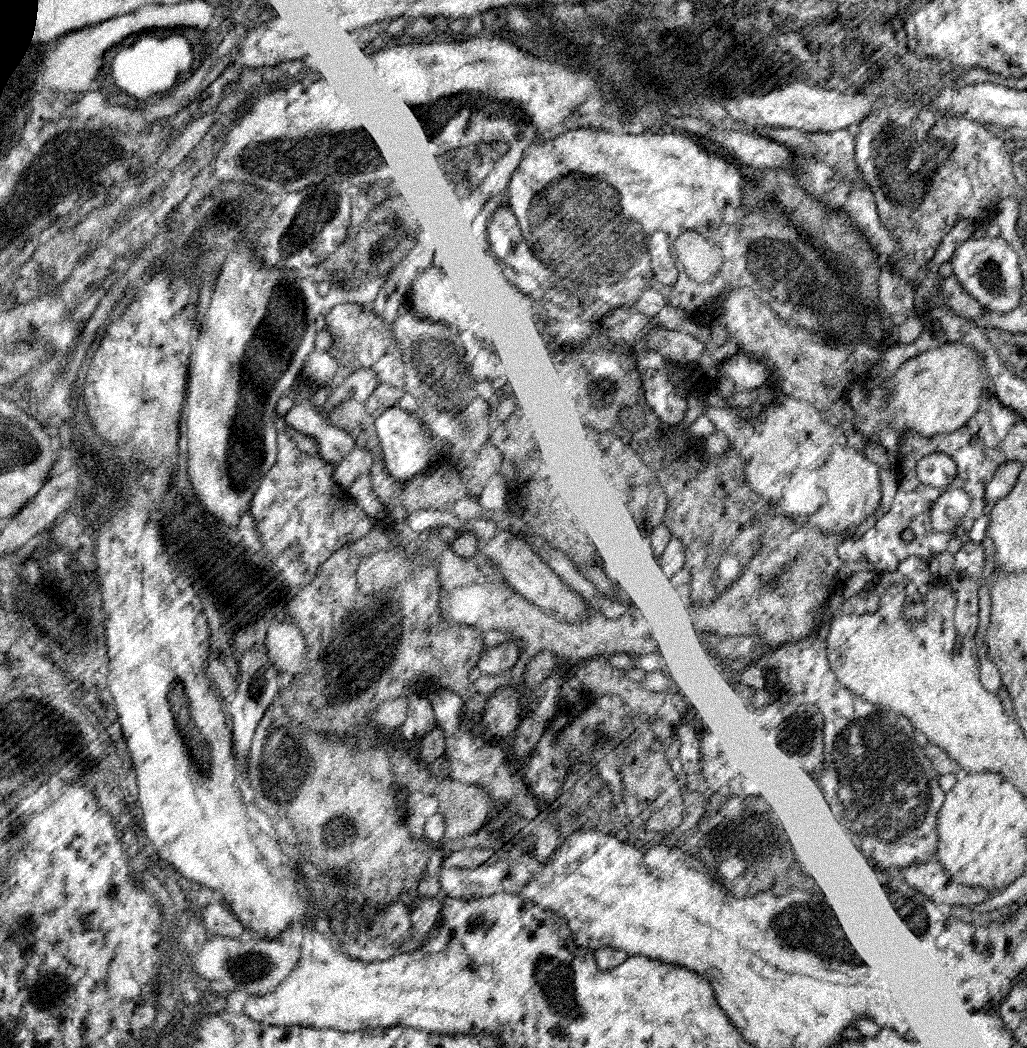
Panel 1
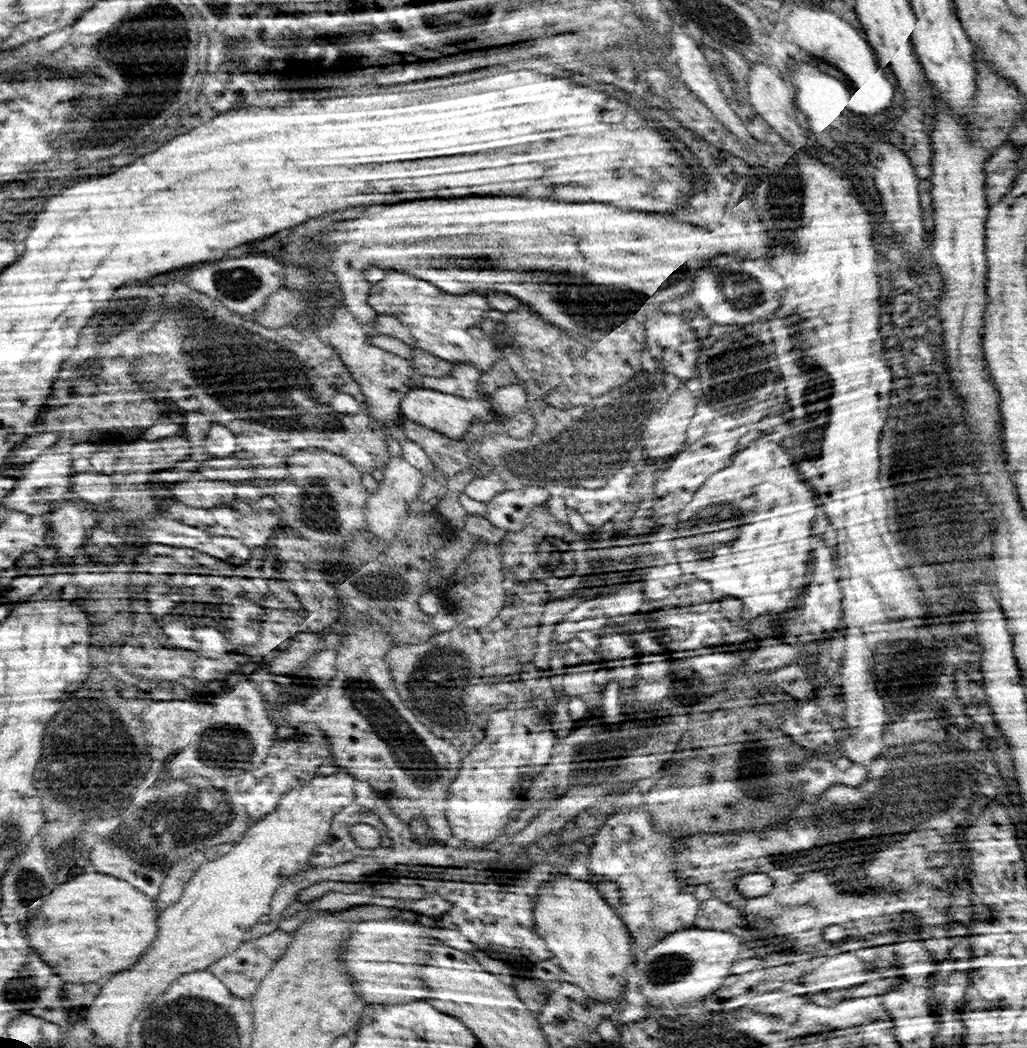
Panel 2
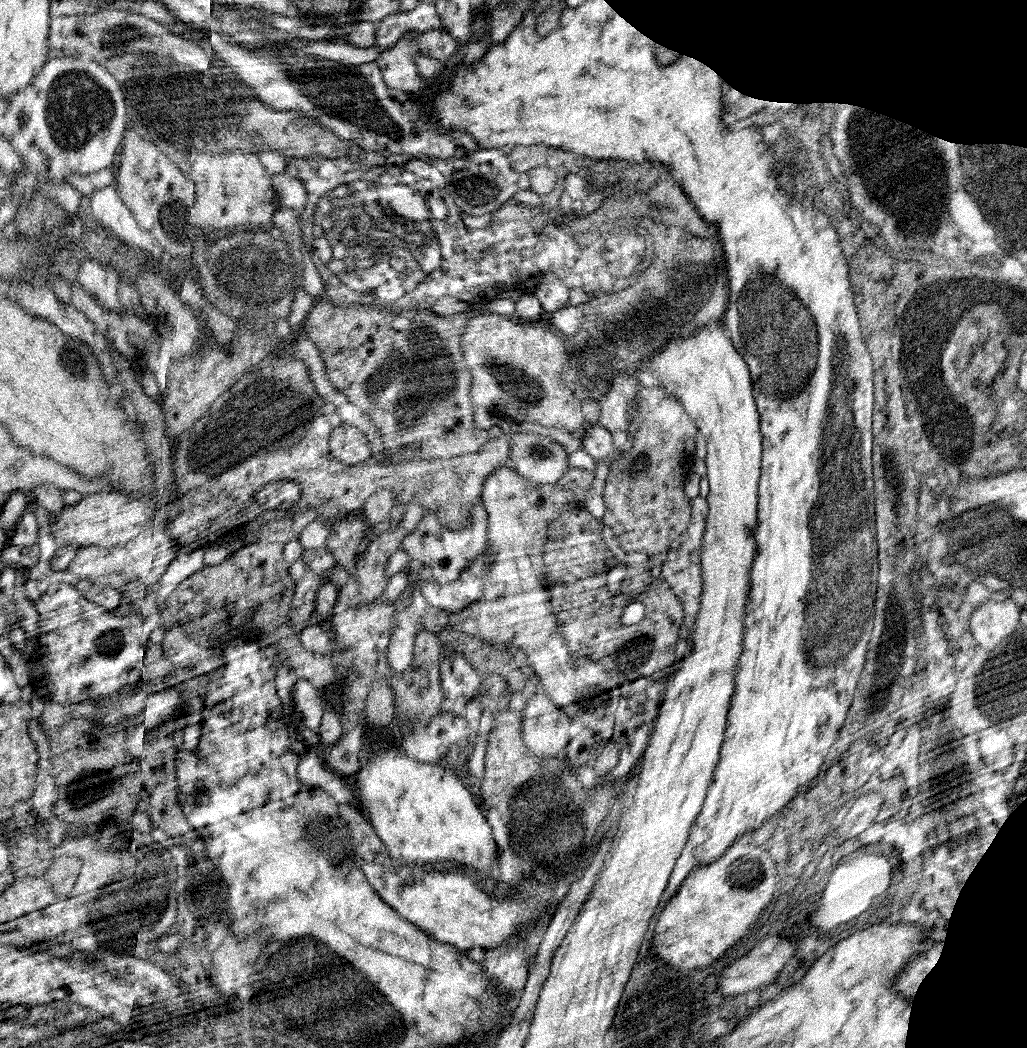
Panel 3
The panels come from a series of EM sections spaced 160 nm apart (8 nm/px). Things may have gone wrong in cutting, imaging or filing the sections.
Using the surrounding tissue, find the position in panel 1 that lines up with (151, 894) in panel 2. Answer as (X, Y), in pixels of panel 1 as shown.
(952, 795)

